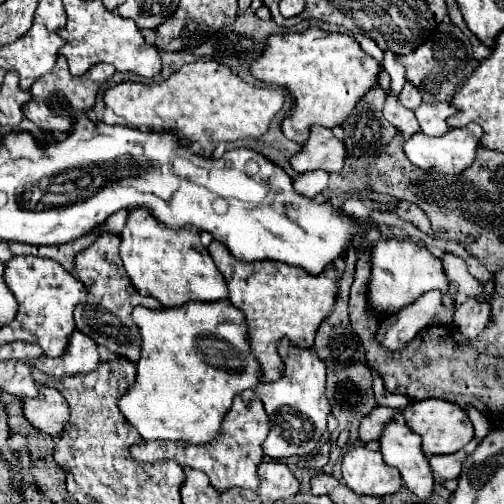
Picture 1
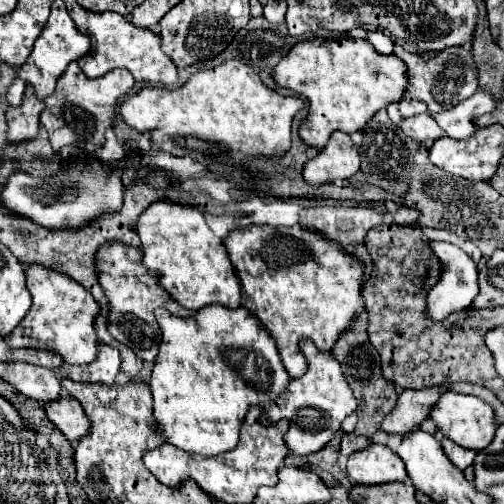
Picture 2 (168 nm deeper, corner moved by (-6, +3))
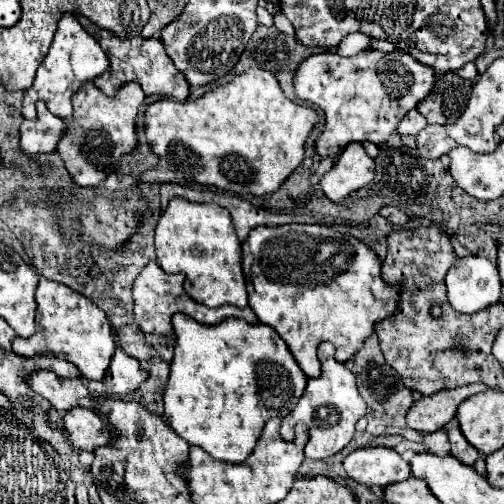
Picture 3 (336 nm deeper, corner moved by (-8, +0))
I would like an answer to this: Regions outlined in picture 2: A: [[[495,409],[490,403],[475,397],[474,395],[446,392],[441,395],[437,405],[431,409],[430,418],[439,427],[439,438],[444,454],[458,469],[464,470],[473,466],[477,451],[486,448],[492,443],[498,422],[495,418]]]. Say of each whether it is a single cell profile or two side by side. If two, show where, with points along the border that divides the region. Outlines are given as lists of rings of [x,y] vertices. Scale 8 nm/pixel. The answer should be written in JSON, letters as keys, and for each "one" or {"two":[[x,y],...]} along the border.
{"A":{"two":[[441,436],[445,435],[458,444],[476,452]]}}

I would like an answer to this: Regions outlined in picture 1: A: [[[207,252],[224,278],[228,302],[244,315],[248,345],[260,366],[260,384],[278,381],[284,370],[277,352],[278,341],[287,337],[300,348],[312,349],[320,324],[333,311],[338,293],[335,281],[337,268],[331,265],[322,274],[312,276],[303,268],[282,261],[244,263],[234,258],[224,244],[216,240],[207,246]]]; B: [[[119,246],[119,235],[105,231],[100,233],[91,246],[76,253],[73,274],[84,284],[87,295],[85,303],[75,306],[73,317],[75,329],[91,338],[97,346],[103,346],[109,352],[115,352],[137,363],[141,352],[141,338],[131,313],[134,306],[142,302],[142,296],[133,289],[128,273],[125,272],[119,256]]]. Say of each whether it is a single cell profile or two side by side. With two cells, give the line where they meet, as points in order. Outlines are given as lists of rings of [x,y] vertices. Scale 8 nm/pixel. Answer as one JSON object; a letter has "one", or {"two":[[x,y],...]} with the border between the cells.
{"A":"one","B":"one"}

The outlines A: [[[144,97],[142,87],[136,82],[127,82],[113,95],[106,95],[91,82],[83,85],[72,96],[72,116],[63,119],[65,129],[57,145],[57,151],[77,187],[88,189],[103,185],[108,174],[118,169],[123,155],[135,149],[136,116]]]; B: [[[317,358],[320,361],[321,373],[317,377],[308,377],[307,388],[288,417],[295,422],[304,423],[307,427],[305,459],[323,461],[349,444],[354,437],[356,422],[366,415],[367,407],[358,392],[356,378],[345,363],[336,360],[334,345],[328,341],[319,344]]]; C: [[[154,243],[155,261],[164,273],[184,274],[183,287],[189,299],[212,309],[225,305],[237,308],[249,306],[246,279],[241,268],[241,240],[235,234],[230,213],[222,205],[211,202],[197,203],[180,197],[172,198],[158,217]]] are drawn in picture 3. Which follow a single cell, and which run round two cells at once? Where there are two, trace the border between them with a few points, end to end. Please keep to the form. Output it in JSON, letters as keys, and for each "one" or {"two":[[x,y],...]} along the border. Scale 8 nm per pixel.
{"A":"one","B":"one","C":"one"}

